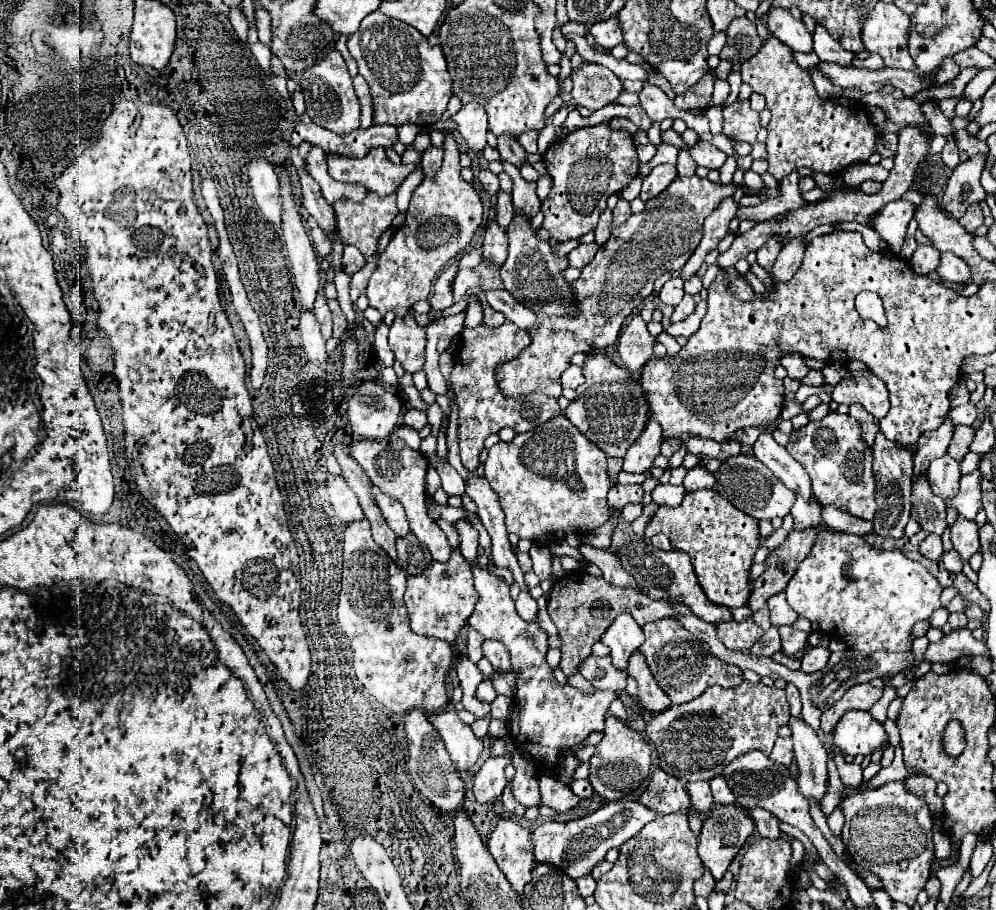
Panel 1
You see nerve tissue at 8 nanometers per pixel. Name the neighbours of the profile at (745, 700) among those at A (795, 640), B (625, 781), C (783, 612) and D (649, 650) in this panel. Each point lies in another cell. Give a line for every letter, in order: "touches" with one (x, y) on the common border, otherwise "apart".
A: apart
B: touches (649, 741)
C: apart
D: touches (706, 690)

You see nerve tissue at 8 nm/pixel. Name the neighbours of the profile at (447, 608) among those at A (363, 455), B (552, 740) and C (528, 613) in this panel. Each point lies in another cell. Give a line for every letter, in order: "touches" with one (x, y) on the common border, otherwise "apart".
A: touches (445, 561)
B: touches (473, 580)
C: apart

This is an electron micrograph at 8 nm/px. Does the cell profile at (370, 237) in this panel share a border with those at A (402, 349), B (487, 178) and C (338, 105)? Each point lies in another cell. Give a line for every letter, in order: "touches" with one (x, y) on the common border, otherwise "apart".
A: apart
B: apart
C: apart

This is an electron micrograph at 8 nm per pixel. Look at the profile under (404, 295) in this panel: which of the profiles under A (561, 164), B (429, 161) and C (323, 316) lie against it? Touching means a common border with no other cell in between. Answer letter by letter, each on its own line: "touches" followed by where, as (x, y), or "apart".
A: apart
B: touches (440, 166)
C: apart

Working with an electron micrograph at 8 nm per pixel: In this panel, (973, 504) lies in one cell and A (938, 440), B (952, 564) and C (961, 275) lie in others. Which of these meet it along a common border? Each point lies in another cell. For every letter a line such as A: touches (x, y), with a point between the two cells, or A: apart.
A: apart
B: apart
C: apart

